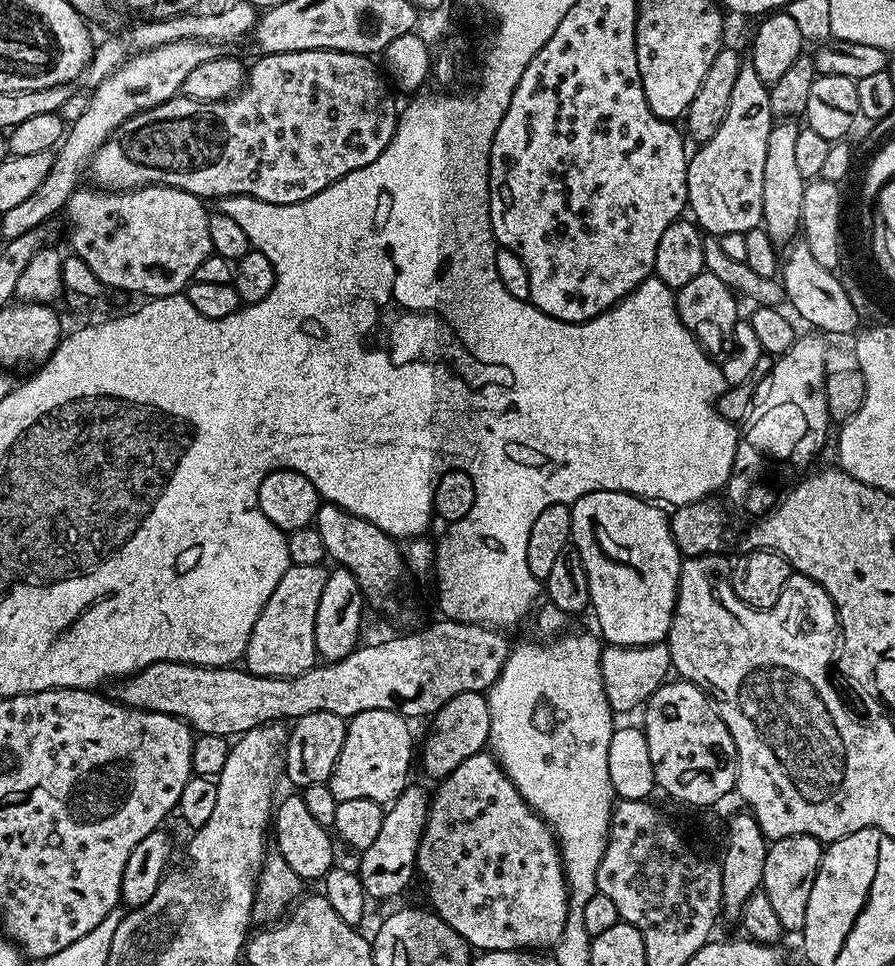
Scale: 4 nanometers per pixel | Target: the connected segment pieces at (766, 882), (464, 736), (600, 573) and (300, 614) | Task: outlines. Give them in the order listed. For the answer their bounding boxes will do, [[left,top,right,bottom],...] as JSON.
[[762,834,825,933],[424,692,490,778],[570,492,682,647],[242,563,329,678]]

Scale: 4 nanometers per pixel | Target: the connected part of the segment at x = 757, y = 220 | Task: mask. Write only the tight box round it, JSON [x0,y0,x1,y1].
[688,63,774,238]

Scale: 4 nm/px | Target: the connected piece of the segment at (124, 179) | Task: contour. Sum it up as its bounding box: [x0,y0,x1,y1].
[90,48,398,204]

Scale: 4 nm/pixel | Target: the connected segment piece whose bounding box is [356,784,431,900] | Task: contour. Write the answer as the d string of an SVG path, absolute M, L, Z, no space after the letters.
M409 784L385 811L377 841L361 851L360 866L356 868L364 893L369 899L394 898L407 888L412 876L414 880L417 848L428 821L430 804L431 797L428 790Z

